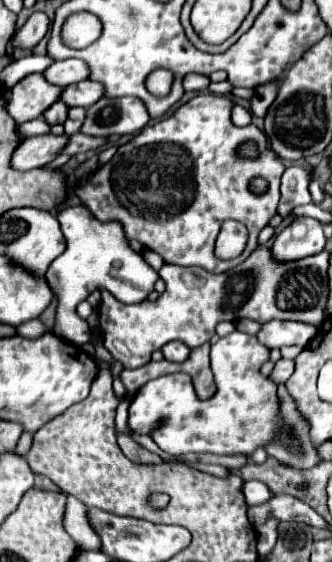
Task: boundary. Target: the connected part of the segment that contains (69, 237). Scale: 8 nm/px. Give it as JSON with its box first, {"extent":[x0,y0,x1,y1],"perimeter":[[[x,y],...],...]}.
{"extent":[46,205,158,347],"perimeter":[[[84,205],[62,209],[58,213],[58,221],[62,225],[66,249],[46,271],[46,279],[50,287],[54,287],[58,299],[54,333],[80,347],[91,340],[91,330],[87,321],[76,315],[78,303],[98,289],[110,291],[122,303],[140,303],[154,291],[158,273],[144,261],[140,253],[128,247],[122,225],[116,221],[102,223]]]}

